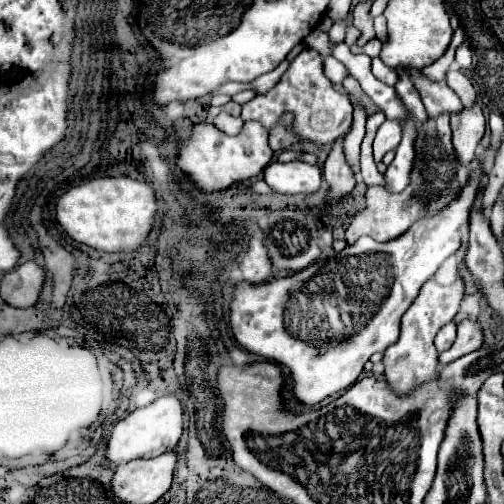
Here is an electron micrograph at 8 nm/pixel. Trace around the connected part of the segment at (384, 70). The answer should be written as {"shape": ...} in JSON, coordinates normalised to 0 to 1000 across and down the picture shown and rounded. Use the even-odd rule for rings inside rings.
{"shape":[[[750,113],[738,117],[738,145],[742,145],[742,153],[758,161],[758,165],[766,165],[766,169],[786,169],[786,161],[790,161],[786,141],[778,133],[762,129]]]}

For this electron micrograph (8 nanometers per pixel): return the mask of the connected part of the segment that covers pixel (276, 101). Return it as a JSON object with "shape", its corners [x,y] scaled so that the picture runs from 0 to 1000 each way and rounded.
{"shape":[[[603,97],[571,133],[556,165],[528,188],[512,188],[480,208],[484,240],[512,240],[528,260],[552,248],[563,224],[579,224],[579,264],[627,288],[659,288],[671,272],[687,268],[698,248],[698,204],[687,188],[671,185],[655,157],[643,149],[639,113],[623,97]]]}

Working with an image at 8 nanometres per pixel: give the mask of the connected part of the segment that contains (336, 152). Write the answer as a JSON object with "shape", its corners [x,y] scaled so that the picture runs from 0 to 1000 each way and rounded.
{"shape":[[[679,276],[659,288],[659,300],[643,323],[643,355],[651,359],[651,399],[671,403],[679,399],[706,367],[706,355],[683,315]]]}

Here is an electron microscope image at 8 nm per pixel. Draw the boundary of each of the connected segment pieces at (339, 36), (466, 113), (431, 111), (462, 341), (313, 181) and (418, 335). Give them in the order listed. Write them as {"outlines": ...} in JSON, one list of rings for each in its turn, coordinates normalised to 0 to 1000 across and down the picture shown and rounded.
{"outlines":[[[[690,34],[690,42],[675,42],[675,46],[663,46],[659,50],[659,58],[655,58],[655,77],[663,77],[663,81],[683,81],[683,73],[687,73],[687,54],[690,50],[698,50],[698,34]]],[[[940,208],[937,216],[921,216],[917,228],[893,232],[897,252],[897,288],[905,300],[905,312],[917,327],[933,327],[944,312],[944,292],[964,260],[964,236],[956,228],[956,216]]],[[[810,137],[817,149],[817,161],[825,165],[825,177],[833,181],[833,192],[845,208],[845,220],[857,236],[873,232],[873,228],[897,228],[897,224],[913,224],[917,220],[917,204],[909,196],[909,188],[877,165],[861,165],[853,157],[845,157],[841,149],[833,149],[829,137]]],[[[921,633],[917,641],[909,641],[909,669],[901,677],[901,685],[873,700],[873,724],[885,724],[885,720],[897,720],[901,712],[940,696],[940,692],[952,692],[960,681],[960,665],[956,665],[956,649],[948,645],[944,633]]],[[[603,319],[579,323],[536,323],[524,339],[524,359],[552,383],[623,383],[639,367],[639,339],[631,327],[611,327]]],[[[913,546],[905,550],[905,558],[897,565],[873,565],[853,554],[837,565],[829,589],[802,621],[794,673],[782,685],[774,685],[762,700],[766,760],[786,784],[810,784],[825,768],[869,752],[873,728],[869,728],[869,696],[861,688],[861,669],[877,645],[885,645],[889,637],[901,633],[901,625],[913,609],[913,597],[921,589],[921,573],[925,573],[925,565]]]]}

